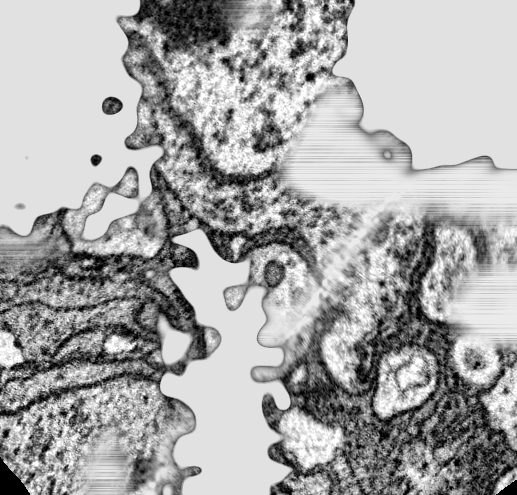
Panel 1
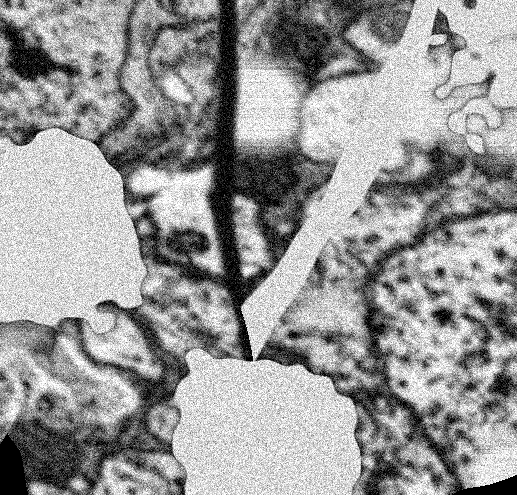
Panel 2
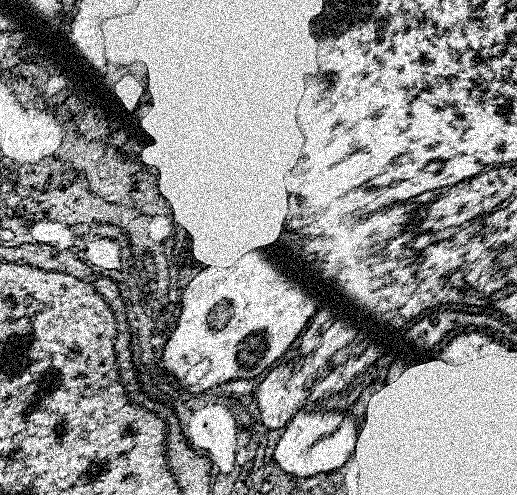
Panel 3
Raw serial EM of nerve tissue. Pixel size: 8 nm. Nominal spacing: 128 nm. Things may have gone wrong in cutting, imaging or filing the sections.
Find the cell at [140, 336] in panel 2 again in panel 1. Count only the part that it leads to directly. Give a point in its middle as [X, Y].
[404, 381]

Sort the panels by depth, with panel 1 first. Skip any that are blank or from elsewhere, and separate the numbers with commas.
1, 3, 2

